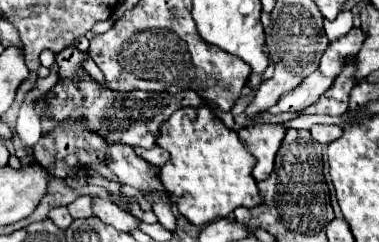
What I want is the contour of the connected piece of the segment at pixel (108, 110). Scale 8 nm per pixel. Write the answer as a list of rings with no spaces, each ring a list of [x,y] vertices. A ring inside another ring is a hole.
[[[80,73],[78,79],[60,79],[50,93],[50,109],[52,119],[42,119],[42,131],[50,131],[58,121],[72,117],[84,117],[88,125],[100,133],[102,137],[118,143],[126,143],[130,147],[144,147],[150,149],[156,145],[156,139],[160,137],[160,123],[168,119],[176,109],[180,107],[200,107],[206,105],[196,91],[182,91],[178,95],[170,93],[152,93],[152,91],[128,91],[128,93],[116,93],[110,89],[100,87],[88,73]]]

